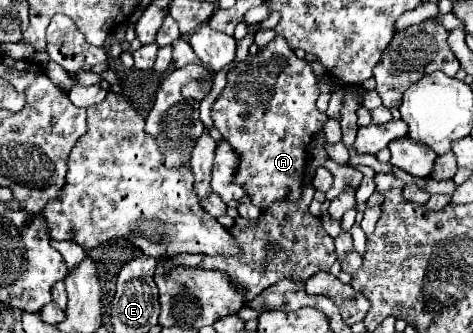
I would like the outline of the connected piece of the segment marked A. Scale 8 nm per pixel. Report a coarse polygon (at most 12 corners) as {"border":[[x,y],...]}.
{"border":[[284,37],[234,63],[212,119],[260,209],[300,201],[328,121]]}

